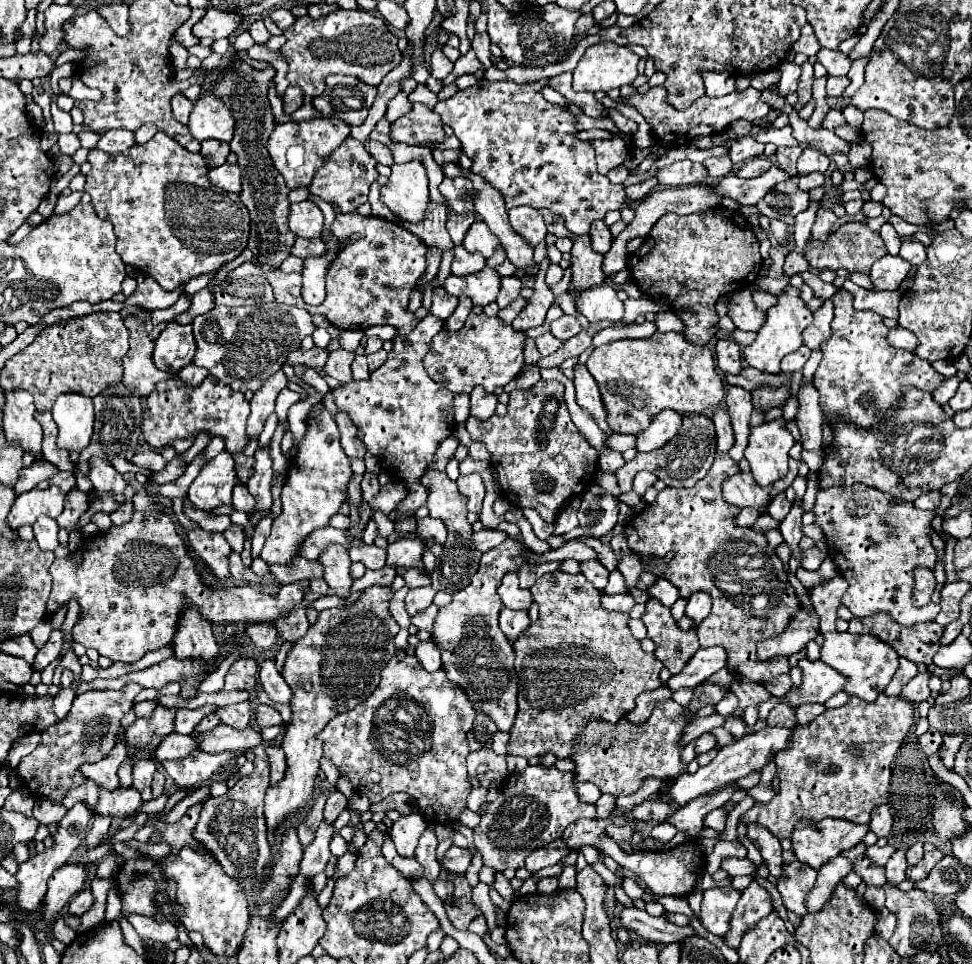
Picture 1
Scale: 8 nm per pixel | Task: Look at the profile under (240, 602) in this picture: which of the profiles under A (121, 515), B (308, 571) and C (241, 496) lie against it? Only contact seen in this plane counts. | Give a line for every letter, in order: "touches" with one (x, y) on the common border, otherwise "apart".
A: touches (132, 515)
B: touches (295, 580)
C: apart

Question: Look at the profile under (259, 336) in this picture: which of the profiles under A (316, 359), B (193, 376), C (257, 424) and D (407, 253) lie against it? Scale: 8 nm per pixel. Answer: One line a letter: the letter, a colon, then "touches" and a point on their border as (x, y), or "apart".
A: touches (290, 353)
B: touches (200, 366)
C: touches (266, 380)
D: touches (294, 306)

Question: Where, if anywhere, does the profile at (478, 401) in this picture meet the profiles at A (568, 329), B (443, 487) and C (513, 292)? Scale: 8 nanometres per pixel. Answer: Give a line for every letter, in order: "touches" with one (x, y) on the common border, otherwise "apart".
A: apart
B: apart
C: apart

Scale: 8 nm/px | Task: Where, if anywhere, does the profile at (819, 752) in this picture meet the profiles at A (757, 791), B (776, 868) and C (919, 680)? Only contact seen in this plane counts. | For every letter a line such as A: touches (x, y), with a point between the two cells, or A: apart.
A: touches (769, 800)
B: touches (765, 828)
C: touches (907, 700)

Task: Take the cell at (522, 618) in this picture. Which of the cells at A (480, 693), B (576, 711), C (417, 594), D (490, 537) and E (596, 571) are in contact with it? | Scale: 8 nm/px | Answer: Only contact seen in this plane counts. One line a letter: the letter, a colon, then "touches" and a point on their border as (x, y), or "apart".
A: touches (501, 627)
B: touches (521, 634)
C: apart
D: apart
E: apart

